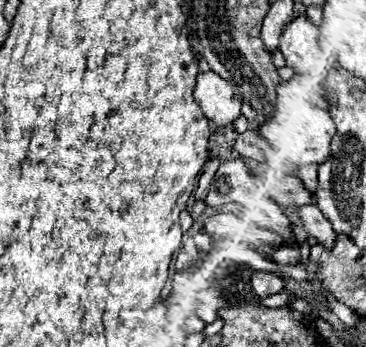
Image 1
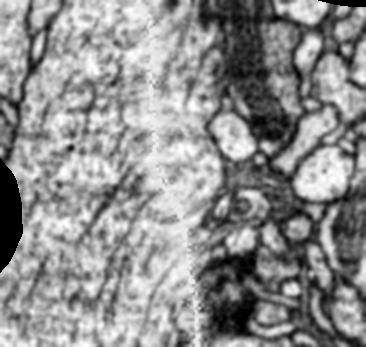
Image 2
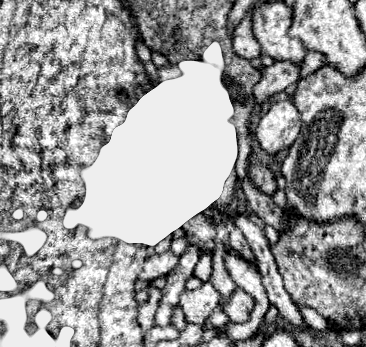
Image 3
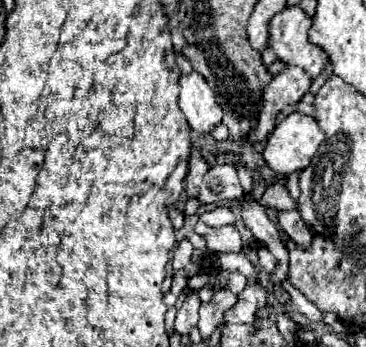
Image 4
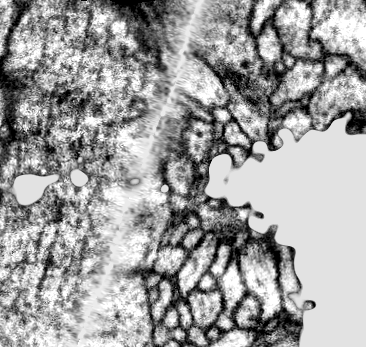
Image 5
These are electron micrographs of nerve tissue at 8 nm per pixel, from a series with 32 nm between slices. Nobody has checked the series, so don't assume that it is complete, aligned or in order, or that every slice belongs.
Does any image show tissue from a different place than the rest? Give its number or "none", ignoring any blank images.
none

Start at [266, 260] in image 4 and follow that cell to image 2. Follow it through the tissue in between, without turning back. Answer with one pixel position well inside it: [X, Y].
[292, 289]

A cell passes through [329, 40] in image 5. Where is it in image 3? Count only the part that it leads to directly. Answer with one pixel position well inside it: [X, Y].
[324, 19]

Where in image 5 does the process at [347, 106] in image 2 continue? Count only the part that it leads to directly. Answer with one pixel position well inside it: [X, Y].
[293, 20]

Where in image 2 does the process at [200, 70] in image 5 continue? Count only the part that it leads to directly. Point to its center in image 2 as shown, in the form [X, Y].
[236, 141]

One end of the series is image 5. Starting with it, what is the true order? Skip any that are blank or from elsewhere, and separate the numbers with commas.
5, 3, 4, 1, 2

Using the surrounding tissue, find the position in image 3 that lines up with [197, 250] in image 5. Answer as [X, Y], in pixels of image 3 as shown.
[181, 254]

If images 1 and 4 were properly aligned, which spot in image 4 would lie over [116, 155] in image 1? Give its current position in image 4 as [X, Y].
[104, 159]

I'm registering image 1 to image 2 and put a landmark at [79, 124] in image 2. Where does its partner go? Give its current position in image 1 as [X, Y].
[52, 101]

